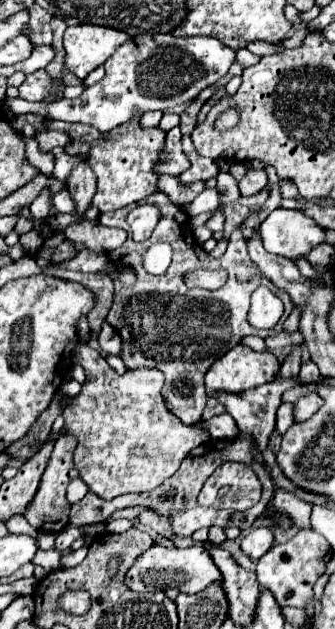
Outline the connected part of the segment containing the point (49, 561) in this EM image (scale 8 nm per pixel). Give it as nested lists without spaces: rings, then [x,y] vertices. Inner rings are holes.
[[[39,549],[32,560],[32,563],[37,565],[42,565],[44,567],[44,571],[46,573],[50,573],[50,571],[56,571],[58,567],[60,567],[60,553],[58,551],[51,550],[41,550]]]

